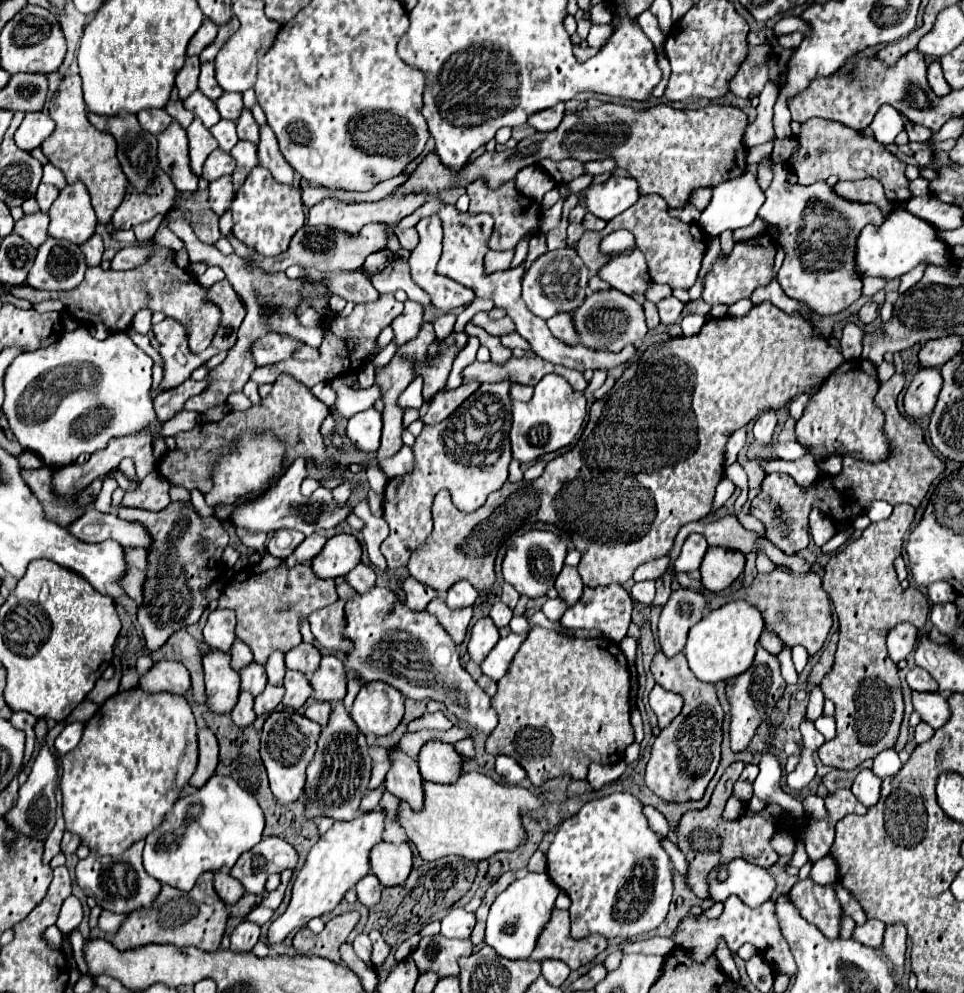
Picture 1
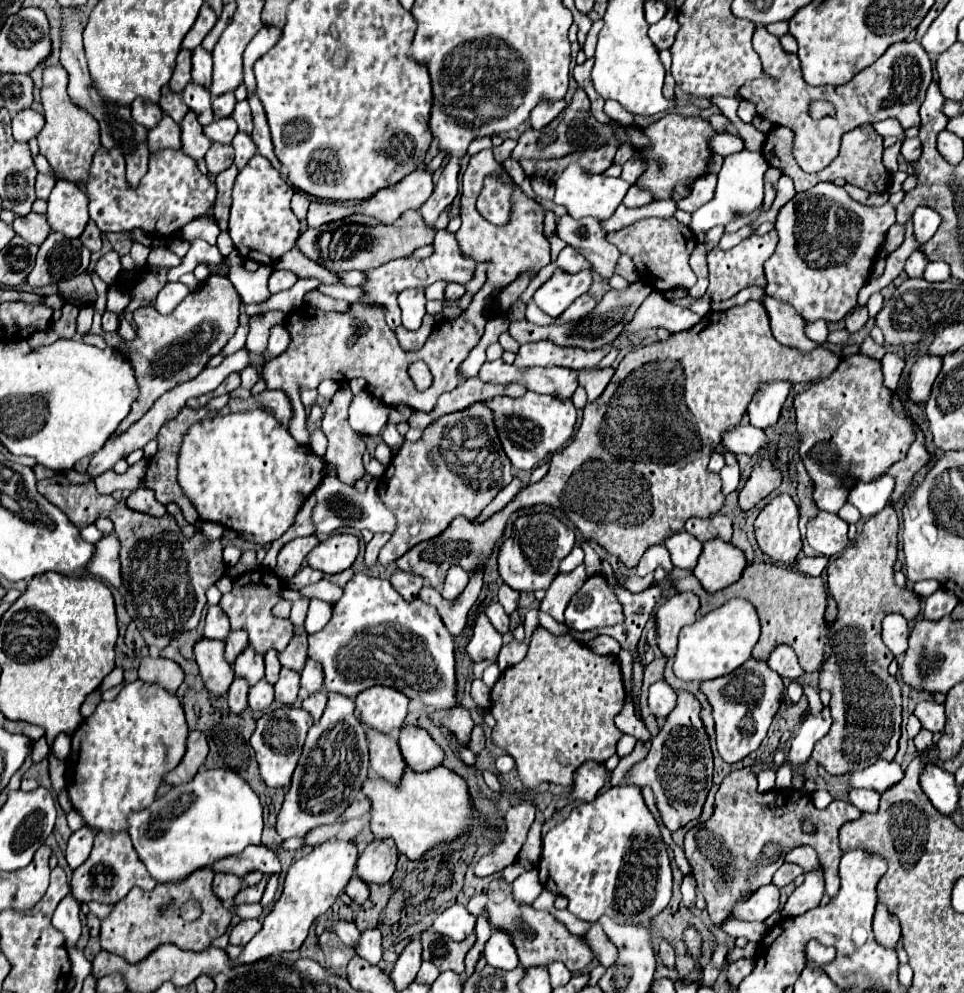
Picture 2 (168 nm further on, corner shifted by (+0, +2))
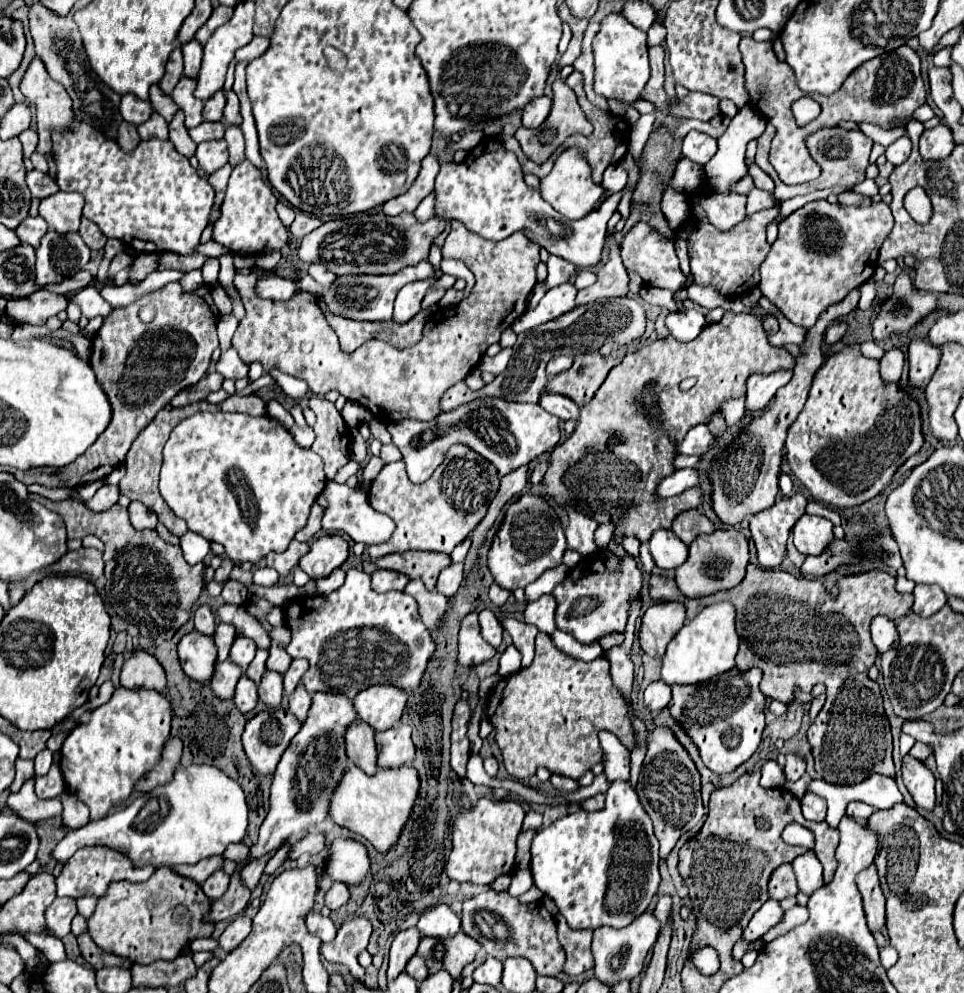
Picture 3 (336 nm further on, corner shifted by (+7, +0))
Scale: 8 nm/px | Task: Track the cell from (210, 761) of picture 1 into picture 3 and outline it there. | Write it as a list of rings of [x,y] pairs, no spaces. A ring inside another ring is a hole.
[[[171,737],[171,739],[165,743],[163,751],[161,751],[159,763],[135,783],[135,789],[141,791],[141,793],[149,793],[149,791],[155,789],[157,785],[163,785],[163,783],[171,781],[171,777],[173,777],[173,773],[175,773],[175,769],[177,769],[177,765],[179,765],[179,761],[181,761],[181,753],[183,753],[183,743],[181,743],[181,739]]]

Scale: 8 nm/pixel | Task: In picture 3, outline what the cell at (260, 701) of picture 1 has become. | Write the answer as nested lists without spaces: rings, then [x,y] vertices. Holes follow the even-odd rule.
[[[241,675],[239,683],[237,683],[237,689],[235,689],[233,701],[235,701],[235,705],[237,705],[237,709],[241,713],[249,713],[257,705],[257,701],[259,701],[257,685],[253,681],[249,681],[249,677]]]

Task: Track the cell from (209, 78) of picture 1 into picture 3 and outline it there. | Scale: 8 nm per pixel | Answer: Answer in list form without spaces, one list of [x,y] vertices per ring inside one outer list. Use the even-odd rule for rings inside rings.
[[[193,39],[185,45],[181,45],[183,51],[183,59],[185,59],[185,77],[195,79],[201,67],[201,57],[203,57],[203,47]]]

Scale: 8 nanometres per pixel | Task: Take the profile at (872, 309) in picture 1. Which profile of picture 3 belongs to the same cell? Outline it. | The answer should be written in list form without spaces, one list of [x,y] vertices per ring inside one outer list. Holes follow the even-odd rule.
[[[835,321],[835,323],[831,323],[829,329],[825,331],[825,343],[827,343],[827,345],[833,345],[833,343],[841,341],[841,337],[845,335],[845,331],[847,331],[847,323],[845,323],[845,321]]]

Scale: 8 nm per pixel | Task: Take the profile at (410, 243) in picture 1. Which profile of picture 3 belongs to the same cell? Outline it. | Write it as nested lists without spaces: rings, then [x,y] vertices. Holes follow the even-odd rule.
[[[373,209],[359,215],[345,215],[325,221],[321,227],[313,229],[301,239],[297,253],[301,261],[327,265],[335,275],[397,273],[407,265],[417,265],[419,261],[425,261],[429,257],[433,241],[441,233],[443,221],[437,221],[435,217],[421,223],[413,217],[413,213],[389,217],[381,213],[381,209]]]

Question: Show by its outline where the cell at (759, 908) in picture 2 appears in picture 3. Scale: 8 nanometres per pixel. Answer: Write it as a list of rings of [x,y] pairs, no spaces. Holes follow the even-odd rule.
[[[769,899],[769,901],[753,915],[749,927],[745,929],[743,939],[747,939],[747,941],[759,941],[759,939],[763,939],[763,935],[765,935],[771,927],[775,927],[777,923],[781,923],[783,913],[785,913],[785,911],[779,907],[779,901]]]

